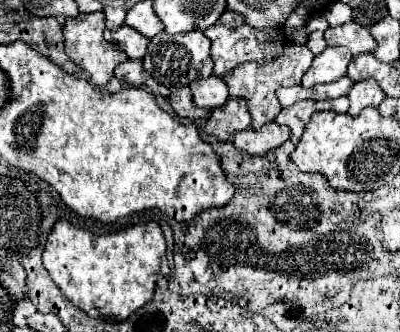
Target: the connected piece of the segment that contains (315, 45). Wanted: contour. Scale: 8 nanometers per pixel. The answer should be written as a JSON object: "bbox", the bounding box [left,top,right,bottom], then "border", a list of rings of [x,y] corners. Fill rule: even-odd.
{"bbox":[306,32,326,54],"border":[[[312,32],[310,36],[308,36],[308,42],[306,42],[306,46],[314,52],[314,54],[320,54],[320,52],[324,52],[324,48],[326,48],[326,40],[324,40],[324,34],[322,32]]]}

